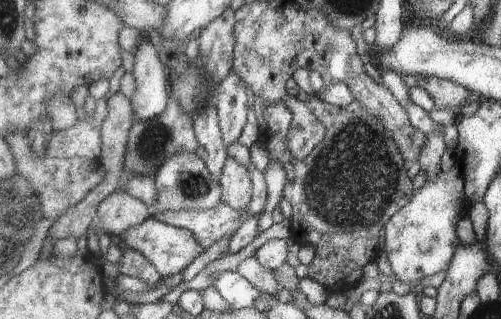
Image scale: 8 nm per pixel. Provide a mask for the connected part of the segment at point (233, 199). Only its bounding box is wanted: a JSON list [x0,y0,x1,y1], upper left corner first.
[219,157,253,211]

